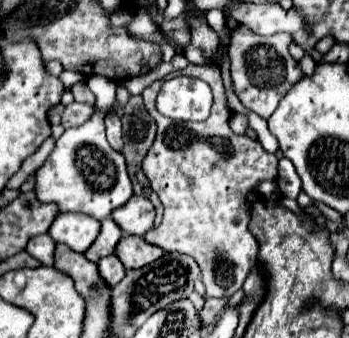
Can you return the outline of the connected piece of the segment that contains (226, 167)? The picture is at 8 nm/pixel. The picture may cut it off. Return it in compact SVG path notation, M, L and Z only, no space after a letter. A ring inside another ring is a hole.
M220 41L216 57L214 57L214 65L192 65L190 63L186 69L170 73L168 77L152 83L150 87L146 87L142 91L144 107L158 125L156 141L150 147L148 155L144 157L142 169L144 169L146 177L150 179L152 189L156 191L156 195L160 197L164 206L164 219L162 219L161 224L154 227L154 229L150 229L144 235L144 239L152 245L162 247L168 253L192 255L200 265L202 281L204 281L208 297L232 297L238 289L242 289L242 285L244 285L250 269L256 265L256 257L258 257L258 241L254 239L252 233L248 233L252 203L260 199L260 195L256 193L256 185L262 179L276 179L278 177L278 157L266 153L258 141L254 141L246 135L236 135L230 129L228 121L230 121L232 109L228 107L228 99L226 99L226 91L224 91L224 83L222 83L222 75L220 75L222 55L224 55L224 45ZM179 75L198 77L198 79L206 81L212 87L214 105L212 105L212 113L206 121L178 123L170 117L162 117L158 113L154 101L156 101L156 95L158 95L162 83Z

